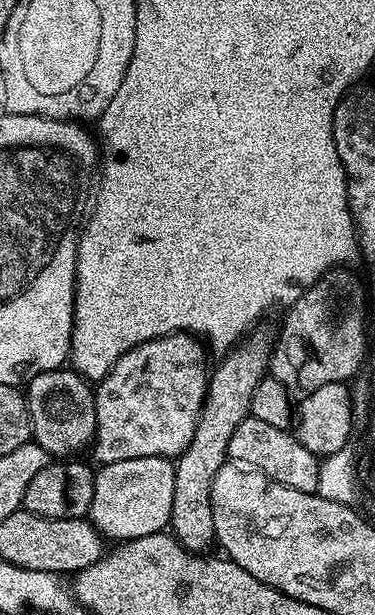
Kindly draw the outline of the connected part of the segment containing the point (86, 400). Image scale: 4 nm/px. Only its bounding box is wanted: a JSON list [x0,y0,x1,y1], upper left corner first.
[25,367,95,459]

